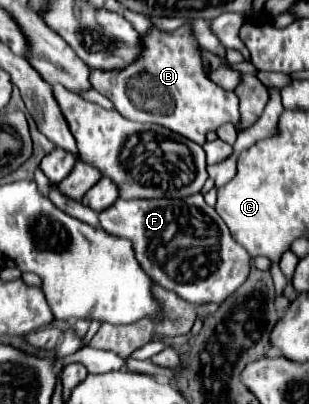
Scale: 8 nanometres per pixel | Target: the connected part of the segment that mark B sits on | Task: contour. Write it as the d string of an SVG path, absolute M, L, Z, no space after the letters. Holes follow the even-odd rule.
M181 27L173 33L153 29L143 35L143 39L147 41L147 53L143 53L135 65L129 65L119 73L91 73L93 89L109 97L123 117L167 127L199 145L205 143L205 133L217 131L225 123L235 127L241 123L237 93L225 91L205 75L197 49L199 45L189 27ZM137 97L143 105L137 103Z

